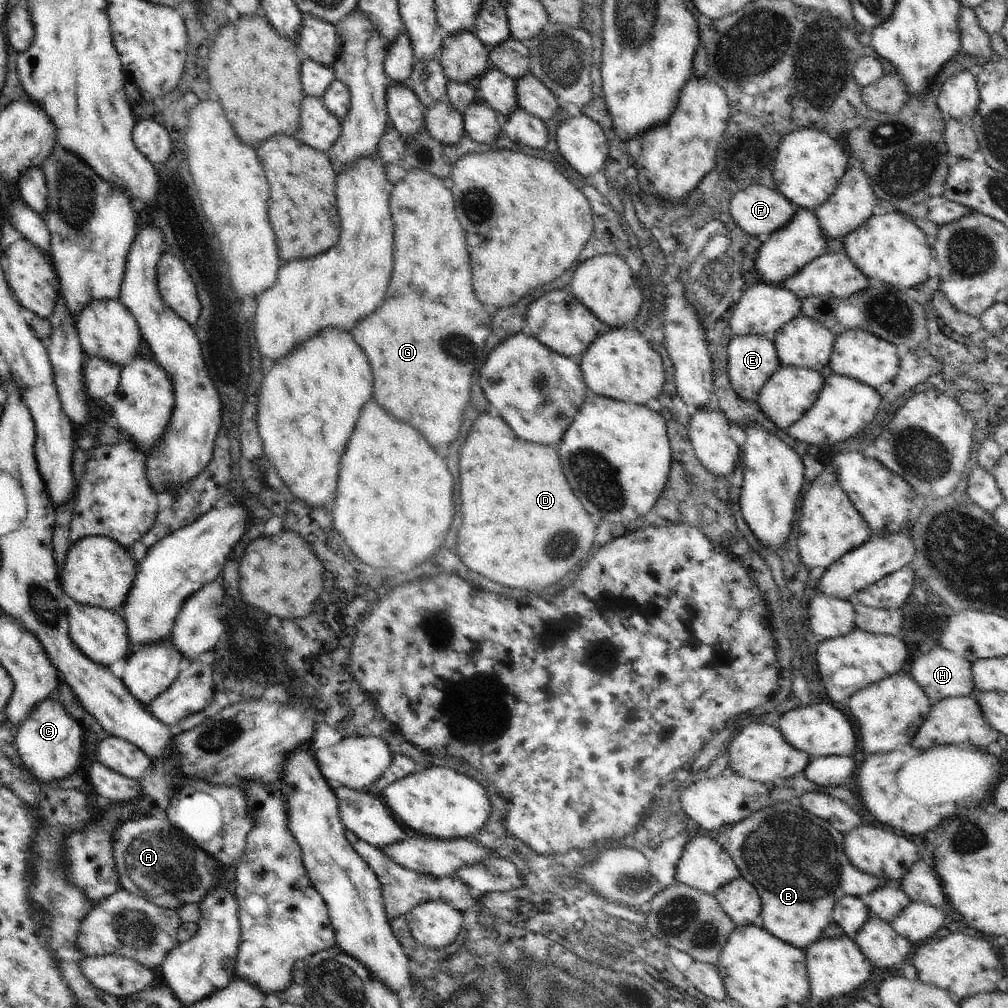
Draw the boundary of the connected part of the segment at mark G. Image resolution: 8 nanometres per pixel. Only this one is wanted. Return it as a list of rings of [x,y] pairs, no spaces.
[[[418,168],[407,171],[406,176],[393,185],[389,202],[394,224],[394,270],[390,288],[384,306],[352,330],[356,344],[364,350],[370,362],[376,402],[400,422],[414,426],[426,440],[430,440],[432,448],[438,448],[440,444],[448,446],[456,440],[470,402],[472,372],[480,350],[484,350],[486,338],[490,336],[486,308],[482,308],[474,296],[466,236],[454,214],[450,190],[441,178]]]

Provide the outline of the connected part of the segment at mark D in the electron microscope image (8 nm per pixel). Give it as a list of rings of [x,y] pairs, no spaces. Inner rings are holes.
[[[484,412],[472,424],[470,436],[464,442],[464,448],[460,450],[460,498],[462,498],[462,518],[464,518],[462,526],[460,526],[460,532],[458,532],[458,538],[456,538],[458,540],[460,558],[462,558],[462,562],[470,570],[474,570],[474,572],[478,572],[478,574],[482,574],[482,576],[486,576],[486,578],[502,584],[502,586],[518,588],[518,590],[526,590],[526,592],[538,594],[542,590],[542,586],[548,588],[548,586],[556,584],[560,578],[564,578],[582,558],[586,558],[586,554],[592,548],[596,525],[592,522],[592,518],[586,514],[586,510],[580,506],[578,497],[574,496],[574,492],[570,490],[570,484],[568,484],[566,476],[562,472],[562,466],[560,466],[558,452],[548,445],[534,444],[534,442],[526,442],[526,440],[518,438],[512,428],[500,416],[494,417]]]

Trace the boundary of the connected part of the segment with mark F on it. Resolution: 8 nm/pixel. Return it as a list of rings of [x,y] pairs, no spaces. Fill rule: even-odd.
[[[748,182],[746,188],[734,192],[730,198],[729,216],[750,237],[769,234],[786,226],[798,210],[770,185]]]

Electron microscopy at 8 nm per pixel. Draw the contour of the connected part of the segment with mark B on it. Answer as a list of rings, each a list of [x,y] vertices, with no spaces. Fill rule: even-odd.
[[[798,801],[773,803],[762,808],[754,812],[750,818],[731,826],[717,841],[736,864],[741,877],[745,878],[760,894],[762,910],[759,925],[772,936],[776,936],[778,940],[787,942],[800,950],[810,948],[822,937],[824,929],[831,921],[834,905],[840,898],[846,895],[865,898],[880,886],[894,885],[854,868],[844,852],[843,834],[840,834],[826,820],[810,814],[800,806]]]

